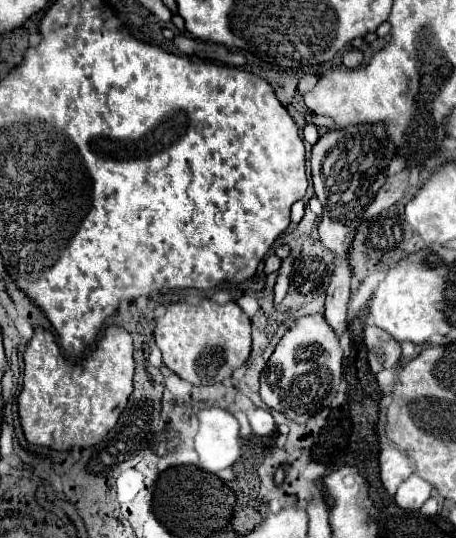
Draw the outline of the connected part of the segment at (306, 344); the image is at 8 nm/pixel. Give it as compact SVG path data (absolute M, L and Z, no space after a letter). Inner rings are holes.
M301 317L281 337L267 367L261 371L261 399L287 419L305 423L317 411L331 405L341 381L341 365L343 349L339 345L339 337L335 331L331 331L331 325L327 325L325 317Z

